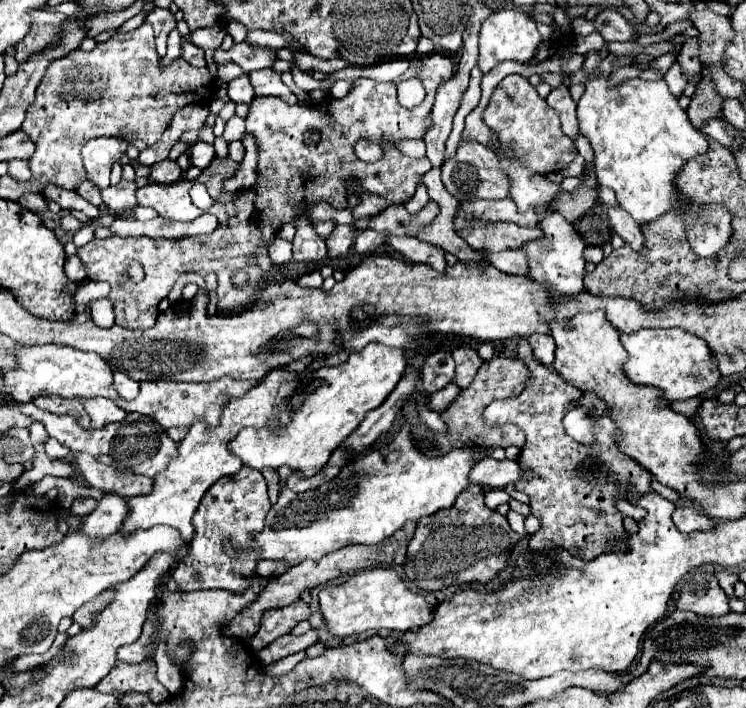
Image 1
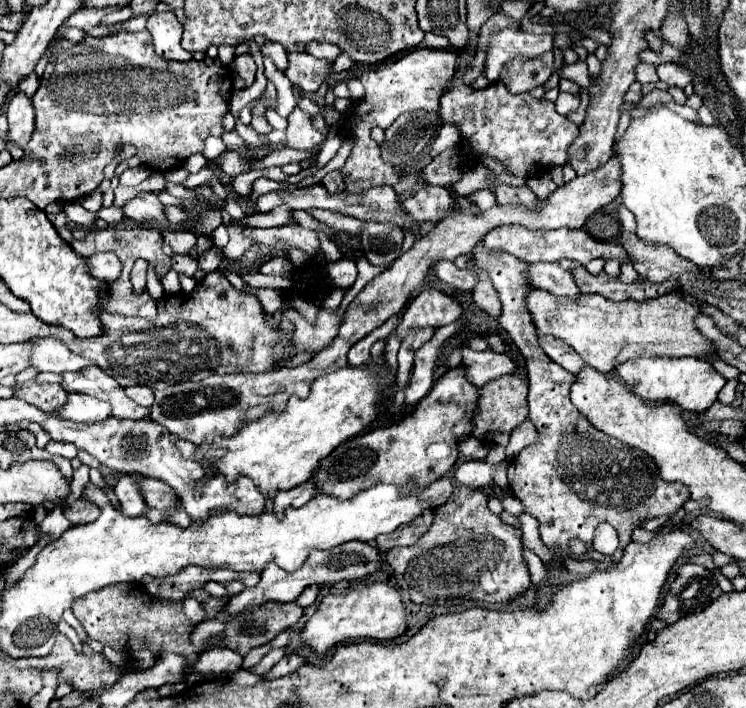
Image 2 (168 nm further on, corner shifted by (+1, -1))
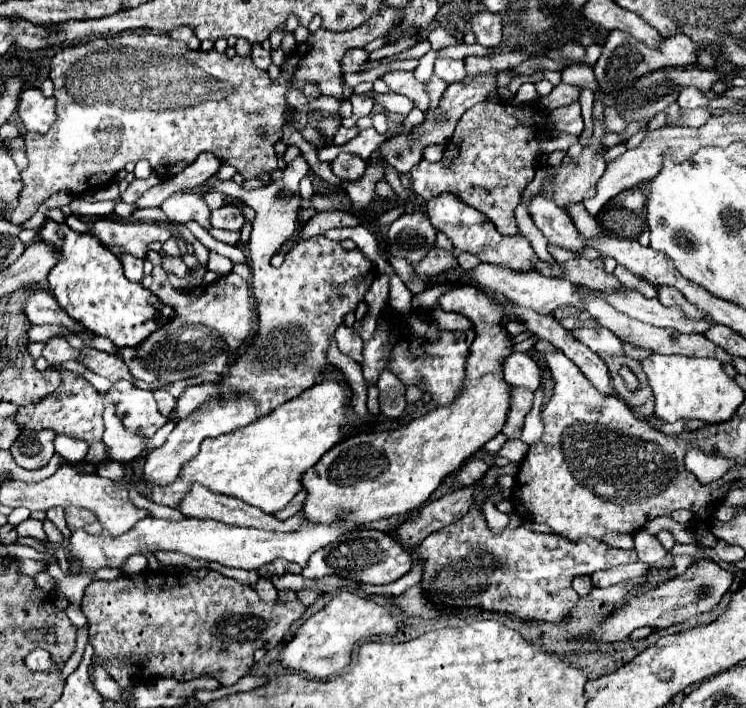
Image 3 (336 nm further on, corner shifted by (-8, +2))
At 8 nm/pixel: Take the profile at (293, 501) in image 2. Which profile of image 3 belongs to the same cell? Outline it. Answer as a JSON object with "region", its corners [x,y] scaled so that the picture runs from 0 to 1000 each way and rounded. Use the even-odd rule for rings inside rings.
{"region":[[[405,691],[391,708],[389,708],[389,713],[383,716],[383,719],[378,719],[378,725],[370,725],[370,730],[375,733],[375,736],[381,736],[381,733],[386,733],[386,730],[394,730],[394,727],[399,727],[402,722],[405,722],[405,716],[408,716],[408,705],[410,705],[410,691]]]}

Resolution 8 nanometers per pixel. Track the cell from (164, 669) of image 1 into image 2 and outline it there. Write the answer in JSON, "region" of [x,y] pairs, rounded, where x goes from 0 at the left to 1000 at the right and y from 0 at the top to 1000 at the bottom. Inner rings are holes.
{"region":[[[253,799],[251,805],[243,805],[235,814],[221,814],[221,816],[194,814],[192,828],[200,833],[200,839],[240,847],[259,831],[275,828],[277,822],[304,825],[304,822],[315,822],[315,819],[326,822],[328,828],[336,828],[336,825],[347,822],[347,811],[345,808],[331,811],[331,808],[310,808],[310,805],[277,805],[277,802],[267,802],[267,799]]]}

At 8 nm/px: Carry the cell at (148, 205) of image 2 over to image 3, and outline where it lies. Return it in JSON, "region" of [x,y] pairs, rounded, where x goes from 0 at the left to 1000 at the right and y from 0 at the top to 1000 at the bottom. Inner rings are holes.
{"region":[[[233,273],[228,275],[214,295],[223,301],[223,306],[231,315],[252,315],[265,312],[273,323],[282,323],[282,295],[273,290],[273,284],[260,273]]]}

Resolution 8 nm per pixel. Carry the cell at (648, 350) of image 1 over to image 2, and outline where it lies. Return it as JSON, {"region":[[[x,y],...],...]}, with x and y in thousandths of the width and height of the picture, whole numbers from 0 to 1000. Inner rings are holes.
{"region":[[[846,506],[827,520],[832,534],[849,545],[849,554],[867,568],[902,568],[921,582],[945,582],[958,565],[964,551],[972,545],[972,534],[945,508],[932,506]]]}

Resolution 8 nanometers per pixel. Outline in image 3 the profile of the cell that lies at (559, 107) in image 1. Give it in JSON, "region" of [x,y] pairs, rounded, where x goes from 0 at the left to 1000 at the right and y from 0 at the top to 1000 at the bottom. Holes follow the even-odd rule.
{"region":[[[769,143],[769,145],[759,148],[759,151],[743,154],[743,157],[737,157],[737,162],[740,162],[740,177],[743,177],[745,185],[777,191],[780,182],[783,182],[783,174],[780,174],[780,165],[777,165],[777,148],[775,148],[775,143]]]}

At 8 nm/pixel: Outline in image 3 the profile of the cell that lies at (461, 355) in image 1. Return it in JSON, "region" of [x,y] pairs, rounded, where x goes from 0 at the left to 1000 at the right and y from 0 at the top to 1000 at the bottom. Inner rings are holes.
{"region":[[[686,499],[673,510],[673,530],[681,544],[702,544],[713,552],[724,547],[724,521],[705,499]]]}

